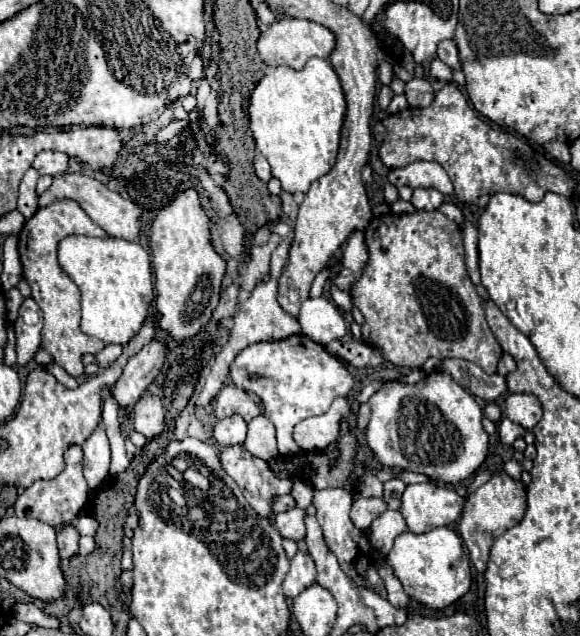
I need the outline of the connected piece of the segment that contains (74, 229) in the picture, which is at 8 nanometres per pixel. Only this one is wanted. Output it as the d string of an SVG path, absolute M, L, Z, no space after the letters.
M71 199L53 201L47 207L37 209L37 213L25 223L19 233L19 255L23 263L23 277L31 287L31 297L43 311L43 331L41 331L41 347L53 357L53 363L63 367L71 377L79 377L85 373L83 355L89 351L101 351L105 343L101 339L89 337L79 329L81 319L81 301L79 287L63 269L59 269L57 245L63 237L69 235L89 235L89 237L105 237L107 233L87 217L83 207Z

